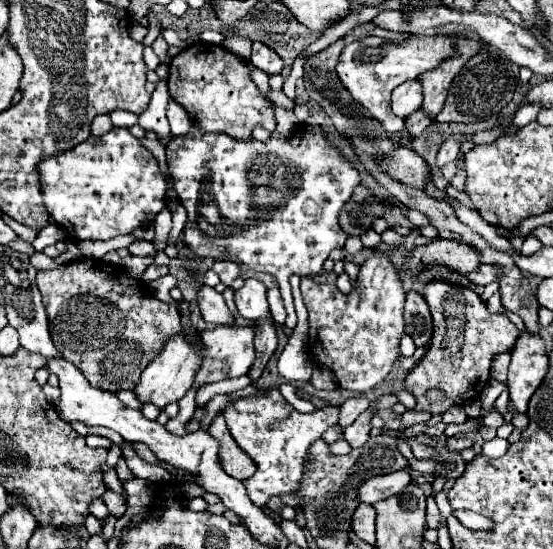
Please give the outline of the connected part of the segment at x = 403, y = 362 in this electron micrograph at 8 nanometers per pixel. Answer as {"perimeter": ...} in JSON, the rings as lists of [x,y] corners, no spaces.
{"perimeter":[[[423,346],[423,348],[417,348],[417,350],[415,350],[415,354],[413,354],[413,356],[409,356],[409,358],[401,356],[401,358],[399,358],[399,366],[401,366],[401,368],[405,368],[405,370],[413,368],[413,366],[415,366],[415,364],[417,364],[417,362],[423,358],[425,350],[427,350],[427,346]]]}

